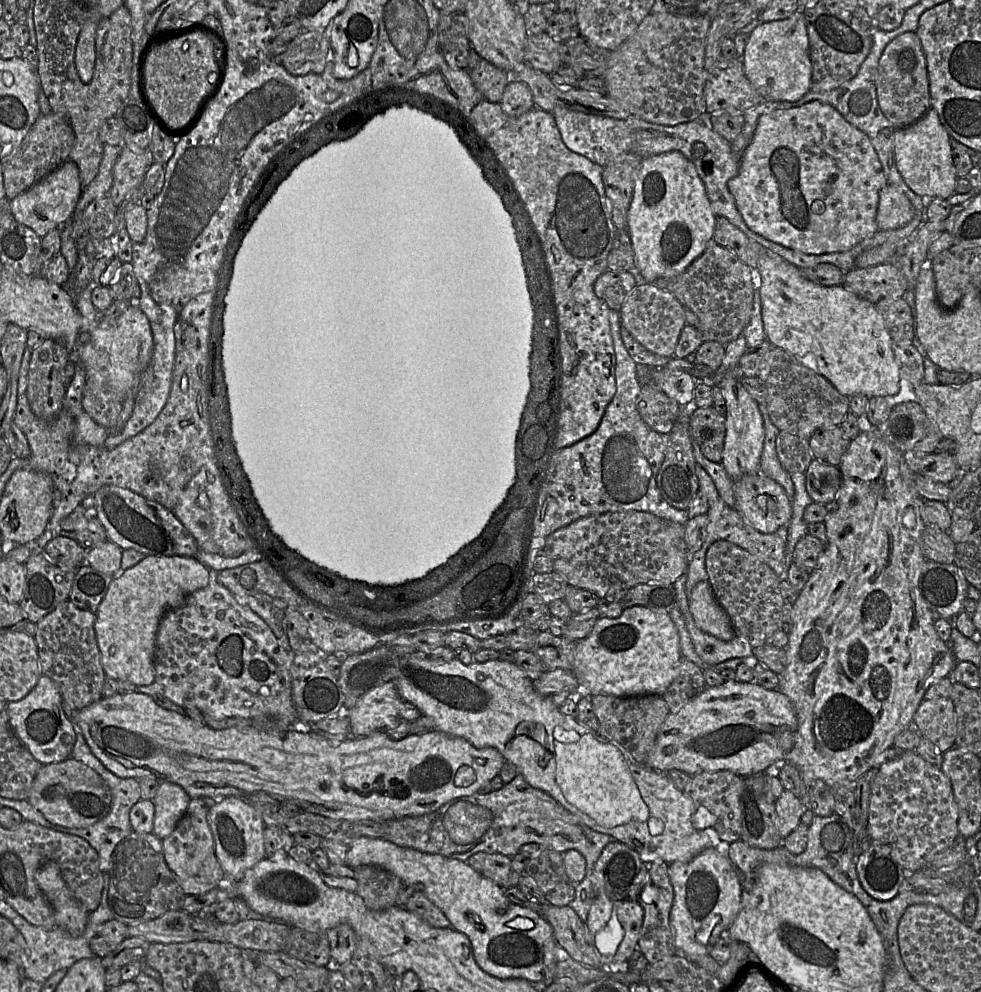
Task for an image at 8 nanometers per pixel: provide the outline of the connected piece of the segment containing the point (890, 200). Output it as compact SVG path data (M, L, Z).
M888 184L880 191L876 215L878 230L901 228L913 219L914 214L910 200L894 186Z

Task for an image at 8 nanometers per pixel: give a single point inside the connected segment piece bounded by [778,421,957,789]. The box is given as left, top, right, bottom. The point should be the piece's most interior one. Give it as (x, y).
(863, 651)

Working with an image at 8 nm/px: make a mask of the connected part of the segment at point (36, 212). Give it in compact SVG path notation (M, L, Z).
M67 160L33 186L10 199L12 217L42 238L53 228L60 228L70 222L81 193L79 169L73 161Z

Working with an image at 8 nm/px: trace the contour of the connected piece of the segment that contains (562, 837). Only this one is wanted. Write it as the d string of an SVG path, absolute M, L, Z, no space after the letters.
M518 774L499 790L493 790L487 794L477 792L473 795L453 799L436 811L426 815L404 817L385 822L387 822L387 834L384 839L401 847L412 848L429 854L439 854L465 862L478 852L500 853L513 857L527 843L537 843L543 849L550 849L559 853L577 850L586 860L586 874L584 879L575 885L575 898L570 903L570 907L583 923L587 921L588 912L594 899L593 871L595 864L606 845L616 841L609 835L589 828L580 818L563 808L550 795L530 786L521 774Z

